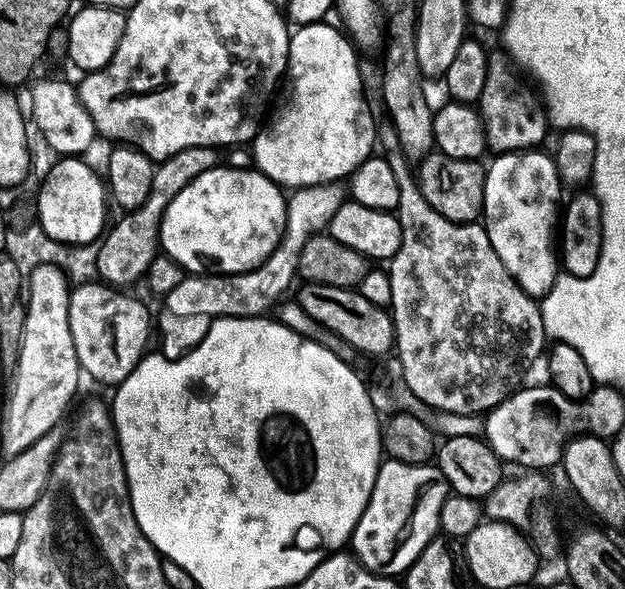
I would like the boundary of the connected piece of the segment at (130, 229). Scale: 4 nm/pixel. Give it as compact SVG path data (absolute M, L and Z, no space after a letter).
M199 145L198 147L186 147L186 151L178 151L178 155L170 155L166 160L159 162L153 171L153 183L150 193L140 209L125 212L121 221L112 230L103 234L96 253L96 269L99 276L107 284L113 287L132 287L136 280L147 274L150 263L158 255L160 249L160 224L166 207L170 207L170 199L182 191L202 171L210 171L217 168L217 150L211 145Z

